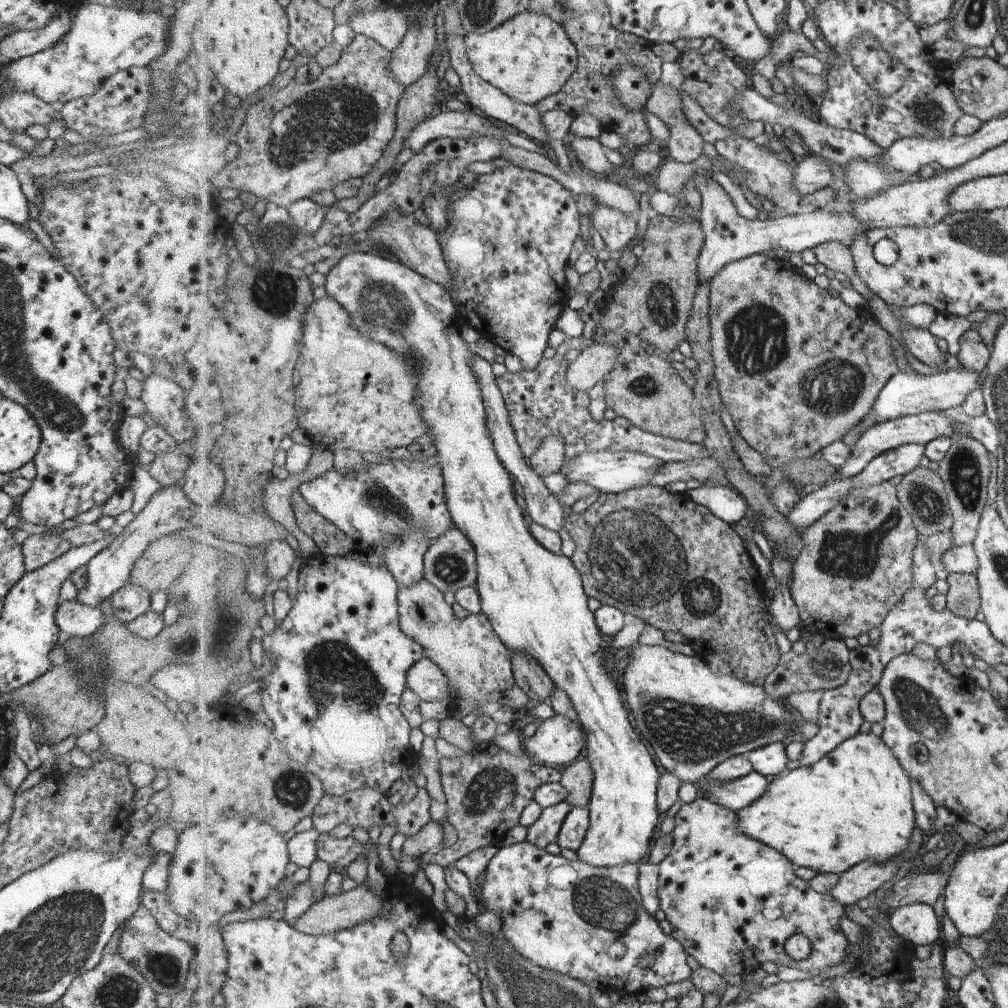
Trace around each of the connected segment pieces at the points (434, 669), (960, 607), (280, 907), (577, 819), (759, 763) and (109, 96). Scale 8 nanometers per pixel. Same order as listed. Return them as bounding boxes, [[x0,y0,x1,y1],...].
[[408,658,450,705],[946,573,982,619],[219,891,285,928],[557,807,590,851],[746,742,789,776],[59,66,150,136]]

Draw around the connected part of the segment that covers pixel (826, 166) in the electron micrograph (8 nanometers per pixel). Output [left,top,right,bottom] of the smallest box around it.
[794,154,833,196]

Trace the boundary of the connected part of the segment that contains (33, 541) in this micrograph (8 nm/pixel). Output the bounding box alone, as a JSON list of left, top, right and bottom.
[20,533,70,573]

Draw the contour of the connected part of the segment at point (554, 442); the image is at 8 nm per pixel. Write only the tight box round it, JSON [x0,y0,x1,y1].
[528,437,566,479]

